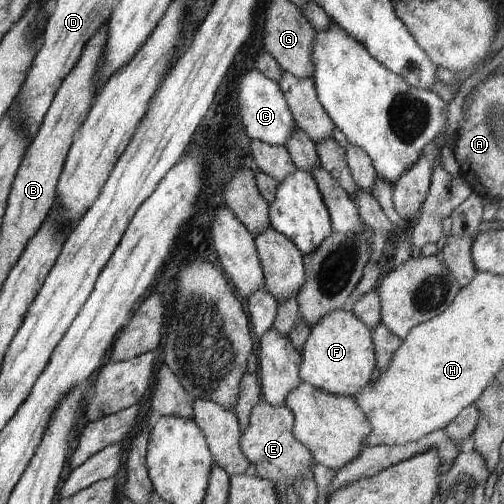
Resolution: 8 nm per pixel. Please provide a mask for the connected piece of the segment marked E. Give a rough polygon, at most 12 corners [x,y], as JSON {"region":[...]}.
{"region":[[261,401],[240,448],[268,481],[302,478],[312,452],[294,414]]}

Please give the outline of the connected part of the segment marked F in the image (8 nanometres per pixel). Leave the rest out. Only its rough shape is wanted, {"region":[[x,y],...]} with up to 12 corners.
{"region":[[334,310],[312,326],[300,378],[354,396],[370,384],[369,326]]}

